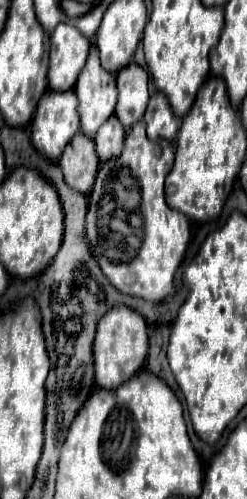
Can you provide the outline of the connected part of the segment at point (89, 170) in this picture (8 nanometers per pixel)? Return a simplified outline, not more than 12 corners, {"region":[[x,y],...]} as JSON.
{"region":[[77,135],[59,159],[65,183],[91,193],[99,157],[95,141]]}

